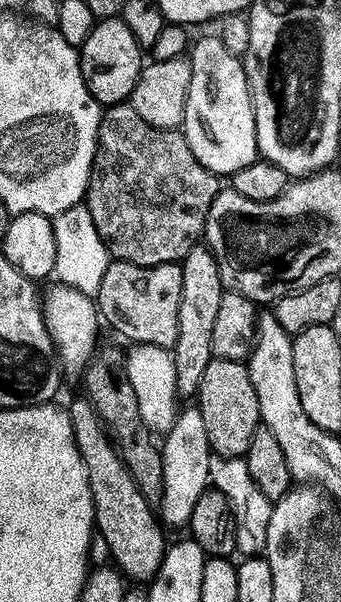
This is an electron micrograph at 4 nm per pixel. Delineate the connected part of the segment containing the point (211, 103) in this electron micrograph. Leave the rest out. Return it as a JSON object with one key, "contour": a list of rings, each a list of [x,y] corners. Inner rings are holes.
{"contour":[[[202,36],[193,41],[188,52],[192,66],[192,82],[188,82],[188,102],[180,125],[182,137],[192,146],[192,154],[219,178],[229,178],[236,170],[259,159],[254,107],[250,101],[250,84],[246,81],[246,65],[218,36]]]}

